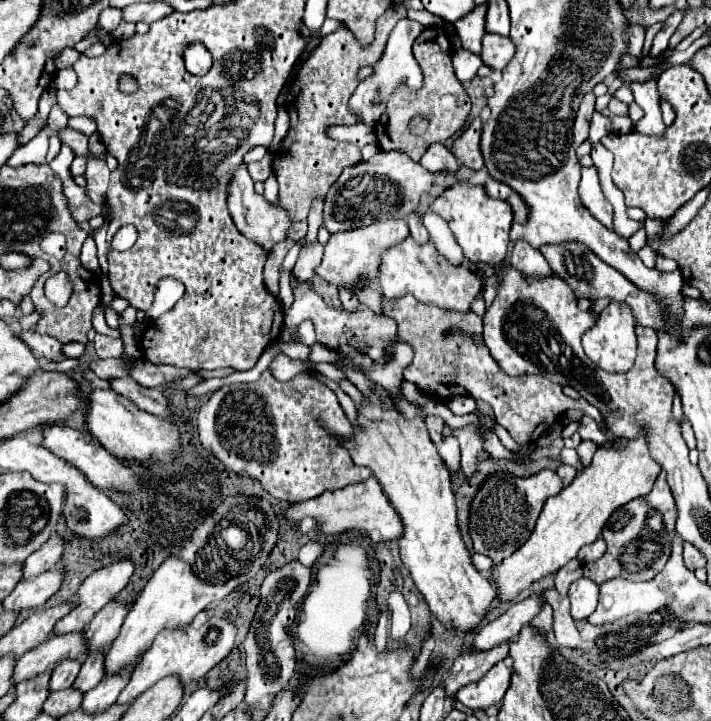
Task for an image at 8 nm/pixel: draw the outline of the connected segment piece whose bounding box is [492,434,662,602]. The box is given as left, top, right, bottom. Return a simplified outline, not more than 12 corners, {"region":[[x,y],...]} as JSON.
{"region":[[644,434],[546,500],[536,528],[494,566],[500,600],[596,542],[662,466]]}

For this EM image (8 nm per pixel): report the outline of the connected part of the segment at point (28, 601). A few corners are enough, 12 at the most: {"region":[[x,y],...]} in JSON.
{"region":[[56,564],[24,578],[8,598],[6,610],[42,606],[58,592],[64,566]]}

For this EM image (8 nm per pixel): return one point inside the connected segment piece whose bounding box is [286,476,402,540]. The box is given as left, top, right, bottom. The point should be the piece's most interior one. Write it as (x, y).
(362, 506)

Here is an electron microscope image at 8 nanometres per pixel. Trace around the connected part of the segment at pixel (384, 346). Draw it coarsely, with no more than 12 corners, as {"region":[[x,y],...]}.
{"region":[[294,284],[284,324],[312,320],[316,340],[400,396],[412,348],[396,322],[358,304],[326,306]]}

